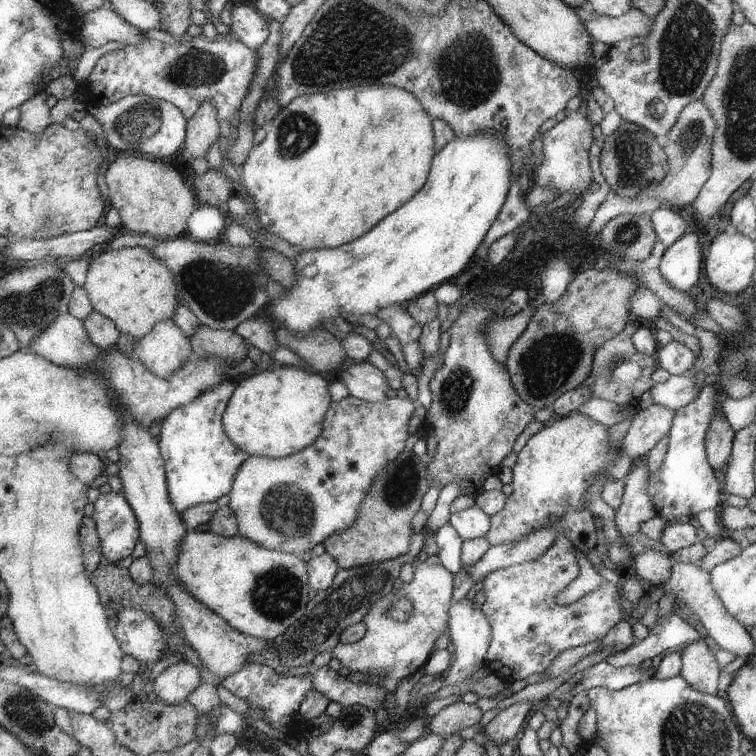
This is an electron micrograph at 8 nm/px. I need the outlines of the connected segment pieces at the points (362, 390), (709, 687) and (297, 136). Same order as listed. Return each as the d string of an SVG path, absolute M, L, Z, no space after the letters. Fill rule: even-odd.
M369 362L347 366L341 372L341 382L349 390L351 398L357 398L357 400L363 400L369 404L379 404L387 398L385 396L387 388L389 388L387 380L385 380L383 372L373 368Z
M703 640L691 642L691 644L683 646L679 650L679 654L681 654L681 662L683 662L679 676L685 678L685 682L701 694L709 694L709 696L719 694L717 678L719 678L721 670L715 662L715 656L705 646L705 642Z
M357 86L357 88L347 88L347 90L331 90L327 94L311 94L311 96L299 96L295 98L289 106L281 108L279 114L269 120L267 124L267 134L265 138L251 148L247 154L243 166L239 166L239 184L245 186L247 196L253 200L255 210L257 210L257 220L263 226L265 232L279 236L281 240L289 242L291 246L307 250L331 250L337 246L345 246L357 238L363 238L369 230L375 228L383 218L399 210L407 200L411 200L423 186L427 184L429 172L431 172L431 162L435 158L435 134L433 134L433 122L427 116L427 112L421 108L421 102L405 90L397 90L393 86Z

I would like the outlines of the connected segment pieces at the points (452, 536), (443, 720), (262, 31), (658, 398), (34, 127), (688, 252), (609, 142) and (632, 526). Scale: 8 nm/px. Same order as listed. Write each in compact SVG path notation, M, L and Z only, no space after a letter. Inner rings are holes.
M449 522L443 524L437 532L433 532L433 540L439 548L437 558L455 576L455 572L459 572L463 568L463 562L461 562L461 544L463 544L463 540L459 538L459 534L455 532L455 528Z
M453 700L449 706L445 706L441 712L429 718L427 732L437 734L441 738L449 738L453 734L459 734L463 728L469 728L473 724L479 724L483 712L473 704L463 704L461 700Z
M243 2L233 4L229 28L231 28L231 36L237 42L249 46L251 50L257 50L269 38L267 20L257 10L251 10L251 6L245 6Z
M669 376L663 384L651 388L653 404L665 406L669 410L679 410L697 398L697 386L691 376Z
M41 92L35 98L27 100L23 106L19 106L21 118L17 122L17 128L23 128L31 134L39 134L43 130L47 130L53 120L51 120L51 108L47 106L47 94Z
M687 230L679 240L675 240L669 248L665 248L659 272L663 280L667 280L675 290L689 292L701 272L701 244L697 242L699 236Z
M621 122L621 126L603 138L601 150L601 174L607 186L625 198L637 198L649 186L659 184L667 174L667 156L663 148L655 144L655 136L649 134L645 128L629 122Z
M635 460L629 474L623 478L623 496L621 506L615 510L615 526L621 536L633 536L639 532L641 524L655 518L657 512L647 494L649 468L647 460Z

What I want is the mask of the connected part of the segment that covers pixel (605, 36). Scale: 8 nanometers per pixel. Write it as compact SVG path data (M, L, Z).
M631 8L619 18L607 18L607 16L597 16L593 20L583 22L585 30L595 42L601 42L605 46L613 46L617 42L629 40L629 38L647 38L653 26L653 16Z

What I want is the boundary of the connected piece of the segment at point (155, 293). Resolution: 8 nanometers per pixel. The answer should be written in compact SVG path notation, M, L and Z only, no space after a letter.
M137 246L89 256L83 290L93 304L93 312L83 320L83 324L91 342L95 342L101 352L109 352L119 336L133 340L143 338L155 328L155 324L173 320L179 306L177 280L171 268L167 268L151 250Z

